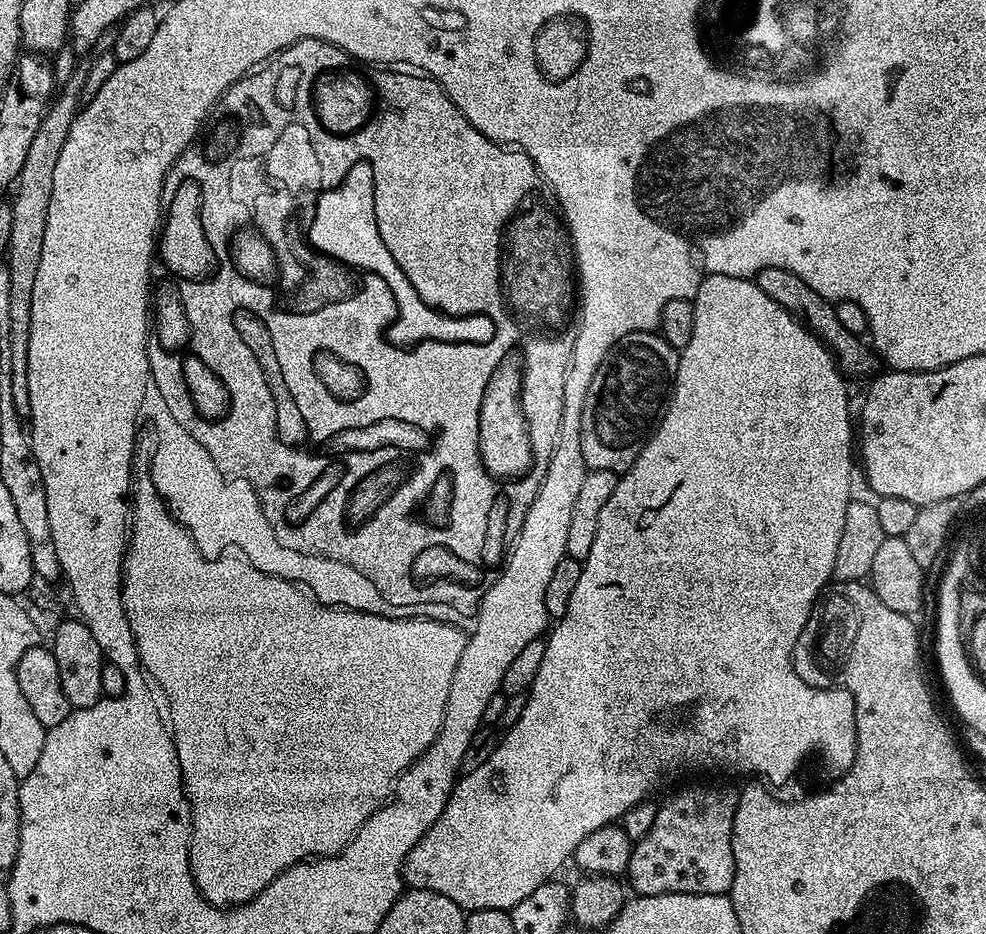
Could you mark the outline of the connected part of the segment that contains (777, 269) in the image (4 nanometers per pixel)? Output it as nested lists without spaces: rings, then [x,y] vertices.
[[[770,266],[757,272],[754,279],[758,290],[762,290],[762,294],[774,298],[774,302],[778,302],[778,306],[786,309],[799,324],[803,324],[805,328],[813,332],[832,351],[836,363],[840,365],[840,371],[844,373],[845,377],[868,375],[871,377],[877,371],[878,357],[875,351],[861,337],[850,334],[850,330],[846,330],[846,326],[842,326],[842,322],[838,322],[835,303],[822,298],[822,294],[817,289],[806,286],[806,282],[802,282],[802,278],[798,278],[798,274],[790,274],[790,270],[786,270],[782,266]]]

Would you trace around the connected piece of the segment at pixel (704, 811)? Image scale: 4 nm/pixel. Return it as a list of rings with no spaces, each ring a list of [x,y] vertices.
[[[684,788],[681,790],[677,796],[672,796],[669,798],[665,804],[661,803],[658,807],[658,818],[654,818],[654,826],[650,826],[650,834],[643,836],[641,840],[635,841],[632,845],[632,853],[630,854],[630,862],[628,863],[628,870],[626,873],[627,883],[630,885],[632,883],[633,893],[636,896],[661,896],[662,894],[698,894],[699,896],[722,896],[732,891],[732,883],[734,882],[734,846],[732,845],[732,831],[734,830],[734,814],[738,810],[738,802],[740,797],[738,795],[737,789],[732,788]]]

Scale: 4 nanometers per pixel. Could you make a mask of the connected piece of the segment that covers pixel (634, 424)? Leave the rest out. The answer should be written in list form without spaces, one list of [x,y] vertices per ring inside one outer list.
[[[631,332],[626,334],[615,346],[609,348],[608,353],[604,355],[602,366],[598,366],[598,370],[594,374],[594,382],[590,382],[590,390],[586,394],[586,406],[582,406],[582,458],[586,462],[586,466],[590,470],[610,470],[617,474],[627,472],[628,467],[638,458],[638,454],[642,454],[642,450],[646,446],[646,442],[652,436],[652,431],[660,425],[660,420],[664,416],[664,409],[668,407],[668,401],[672,395],[672,389],[676,382],[676,371],[680,365],[680,357],[677,349],[672,348],[664,341],[664,337],[651,332]]]

